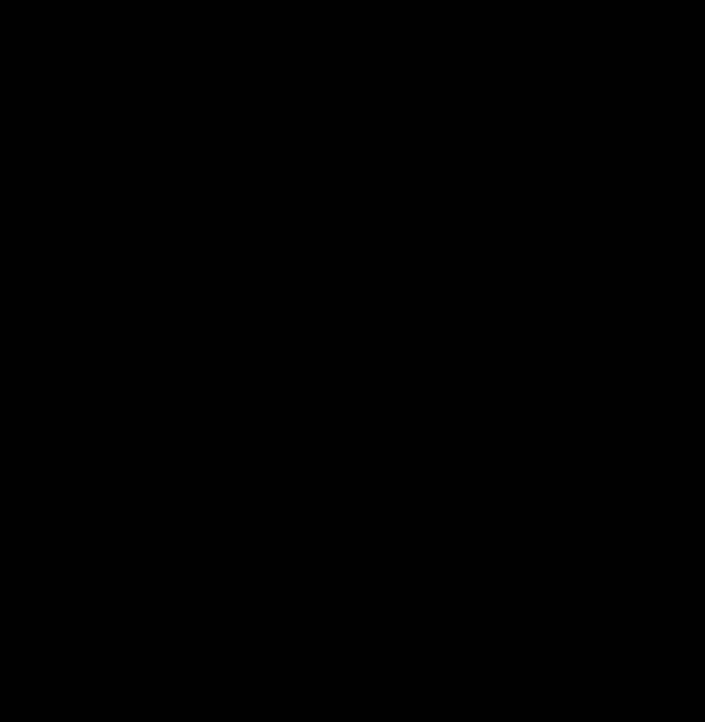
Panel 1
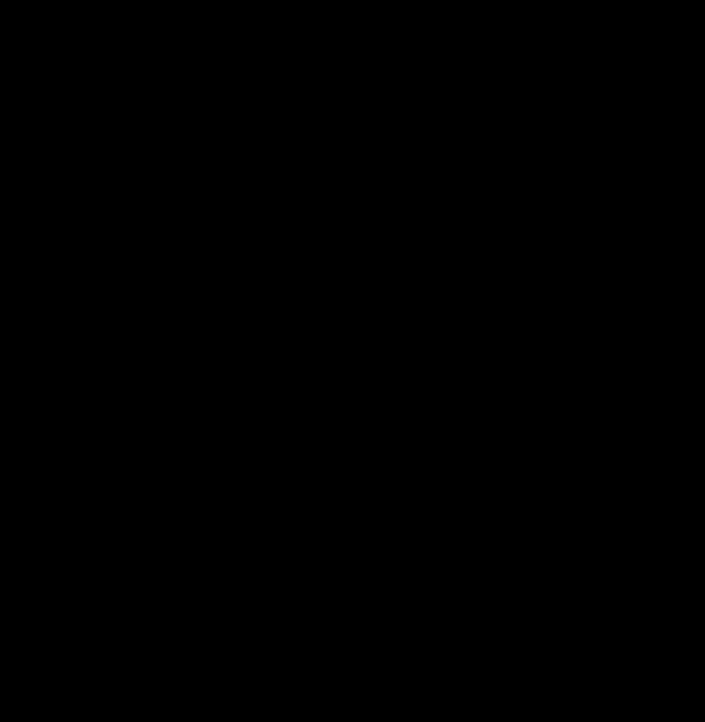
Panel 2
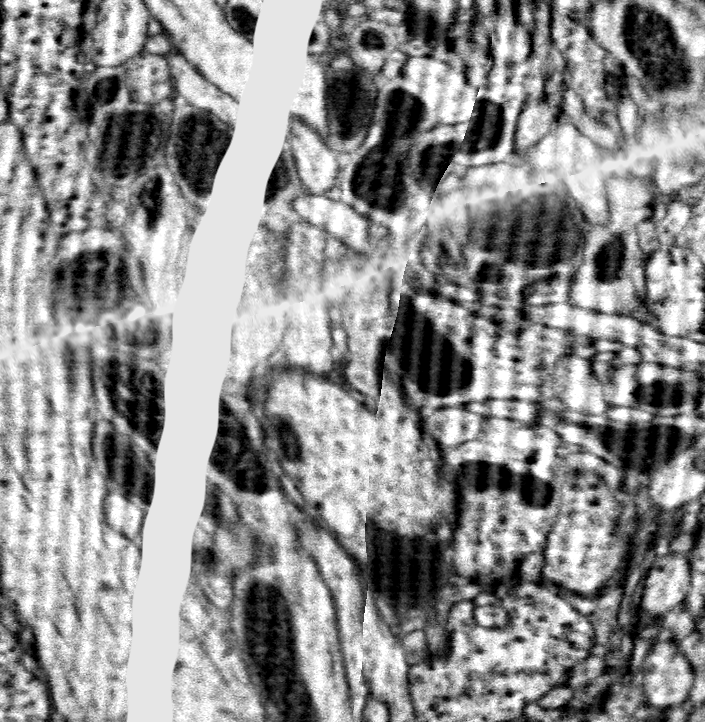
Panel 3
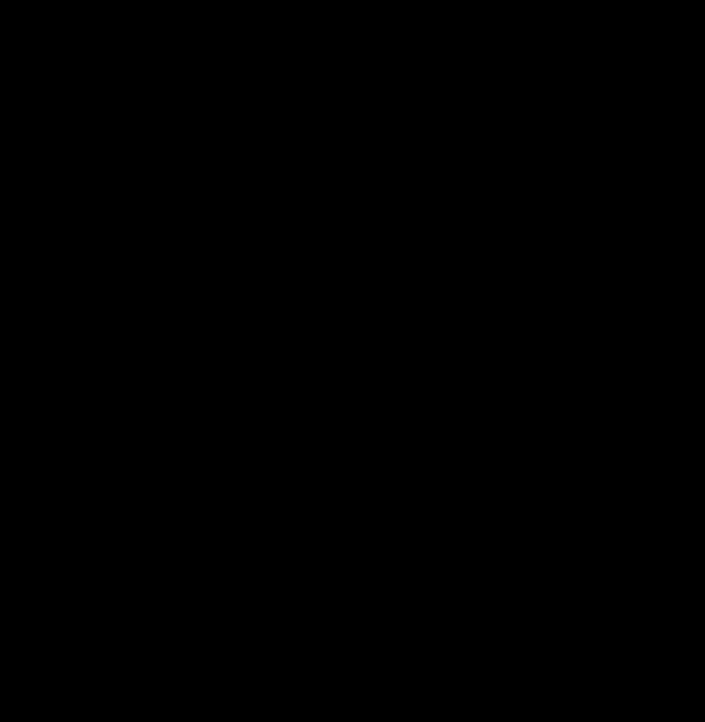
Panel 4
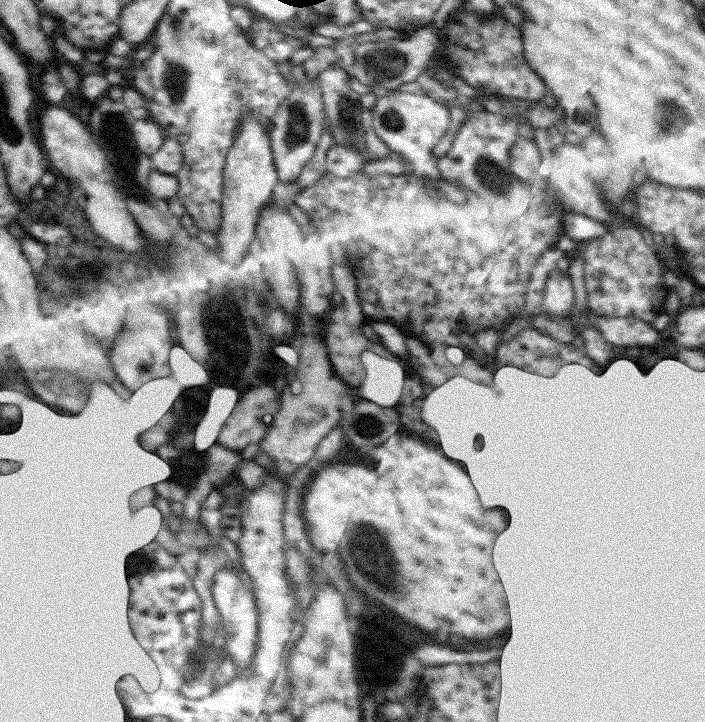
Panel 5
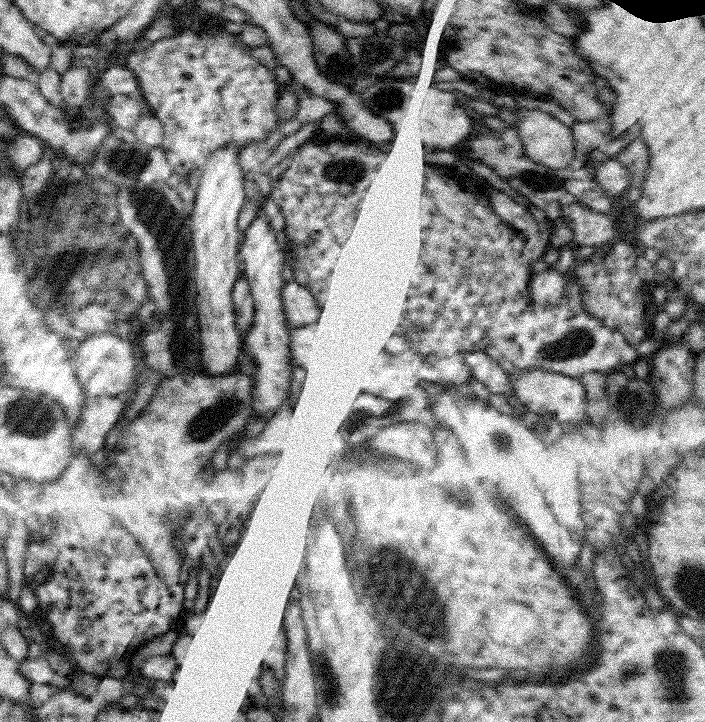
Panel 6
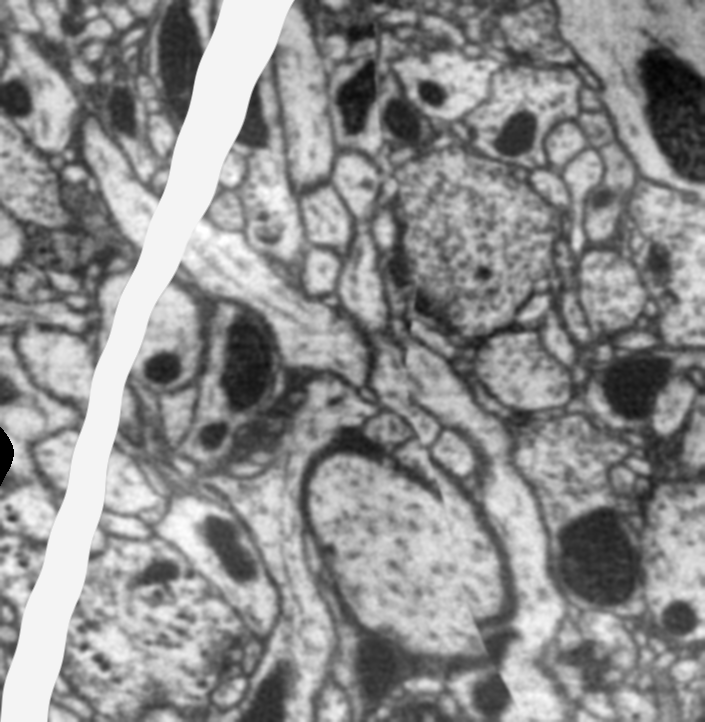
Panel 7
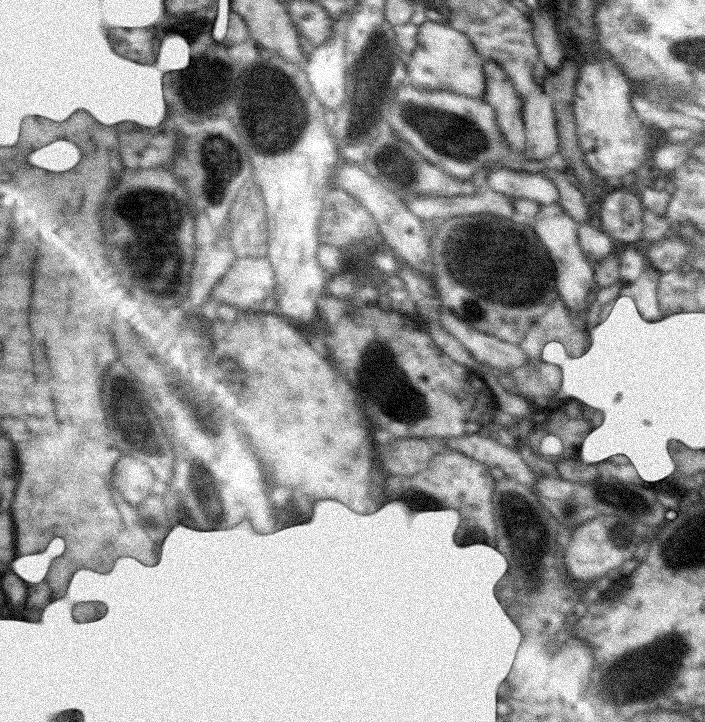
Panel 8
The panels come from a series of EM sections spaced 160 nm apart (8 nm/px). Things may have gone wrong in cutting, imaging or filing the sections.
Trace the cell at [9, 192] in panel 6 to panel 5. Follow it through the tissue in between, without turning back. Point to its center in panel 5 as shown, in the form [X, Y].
[3, 93]

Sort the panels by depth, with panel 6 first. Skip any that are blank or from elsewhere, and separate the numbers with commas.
6, 5, 7, 3, 8

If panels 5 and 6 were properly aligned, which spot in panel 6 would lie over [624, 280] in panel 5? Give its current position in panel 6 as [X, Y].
[610, 295]

